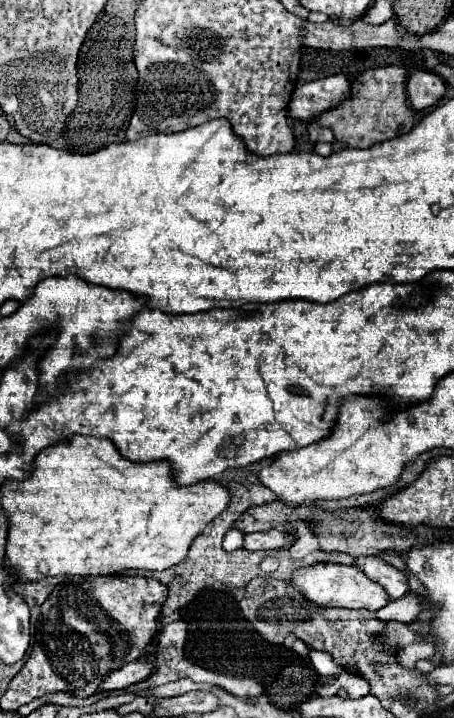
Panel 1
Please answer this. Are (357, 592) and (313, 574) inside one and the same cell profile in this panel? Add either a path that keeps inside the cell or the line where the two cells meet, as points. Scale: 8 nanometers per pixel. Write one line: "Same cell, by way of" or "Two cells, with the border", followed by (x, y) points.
Same cell, by way of (346, 580)

